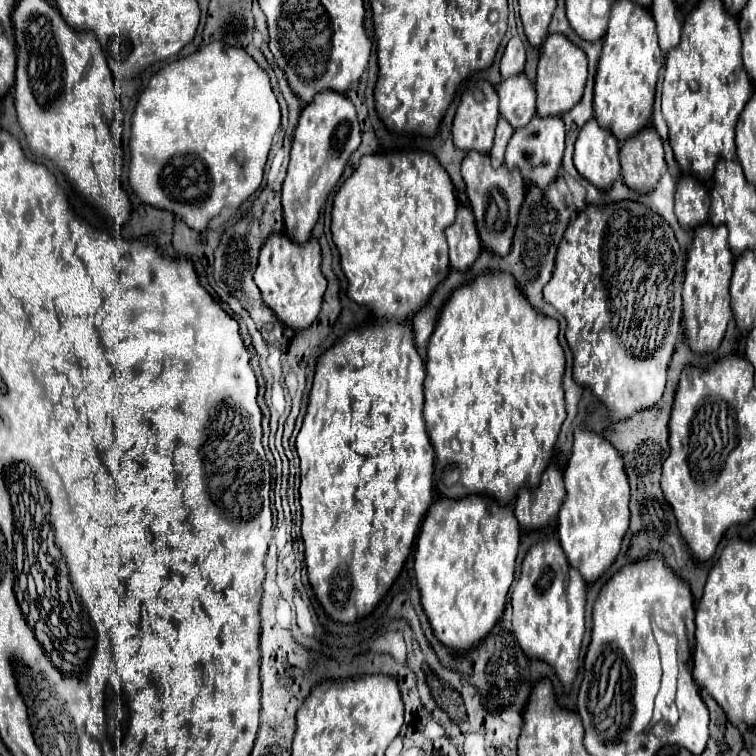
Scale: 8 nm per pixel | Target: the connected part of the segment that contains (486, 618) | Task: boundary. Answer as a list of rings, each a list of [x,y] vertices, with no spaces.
[[[470,494],[458,500],[438,498],[428,510],[420,528],[414,552],[414,572],[420,590],[420,602],[436,638],[454,652],[470,652],[480,644],[500,620],[508,588],[514,580],[516,556],[520,544],[520,526],[510,506],[502,506],[486,496]]]

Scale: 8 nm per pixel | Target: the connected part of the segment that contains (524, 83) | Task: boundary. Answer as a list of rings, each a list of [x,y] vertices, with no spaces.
[[[514,76],[498,86],[500,96],[500,116],[510,122],[512,128],[526,126],[536,114],[536,90],[530,80]]]

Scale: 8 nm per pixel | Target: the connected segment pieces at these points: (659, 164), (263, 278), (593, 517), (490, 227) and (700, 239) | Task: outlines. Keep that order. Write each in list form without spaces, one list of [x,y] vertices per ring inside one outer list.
[[[644,128],[620,148],[622,178],[630,190],[648,194],[656,188],[662,172],[666,172],[664,148],[654,128]]]
[[[278,234],[270,236],[260,250],[254,282],[262,292],[264,304],[274,312],[278,320],[282,320],[282,324],[292,330],[308,328],[320,312],[322,296],[326,292],[326,278],[320,272],[320,264],[322,254],[314,238],[310,238],[306,244],[294,244],[288,236]]]
[[[578,428],[574,432],[574,448],[568,468],[564,470],[564,486],[568,496],[558,514],[558,538],[570,568],[578,570],[590,584],[616,560],[628,530],[630,484],[622,456],[604,436]]]
[[[468,152],[462,162],[462,178],[466,182],[466,194],[476,218],[476,228],[478,228],[482,246],[492,254],[506,256],[512,246],[514,230],[518,224],[518,212],[526,194],[526,184],[522,182],[522,174],[518,170],[510,172],[508,168],[494,170],[486,154]]]
[[[712,226],[698,228],[694,232],[694,242],[688,252],[688,260],[684,266],[684,316],[682,326],[688,340],[688,346],[694,352],[714,352],[726,332],[726,326],[732,318],[730,312],[730,272],[732,272],[734,256],[728,248],[728,228]]]

